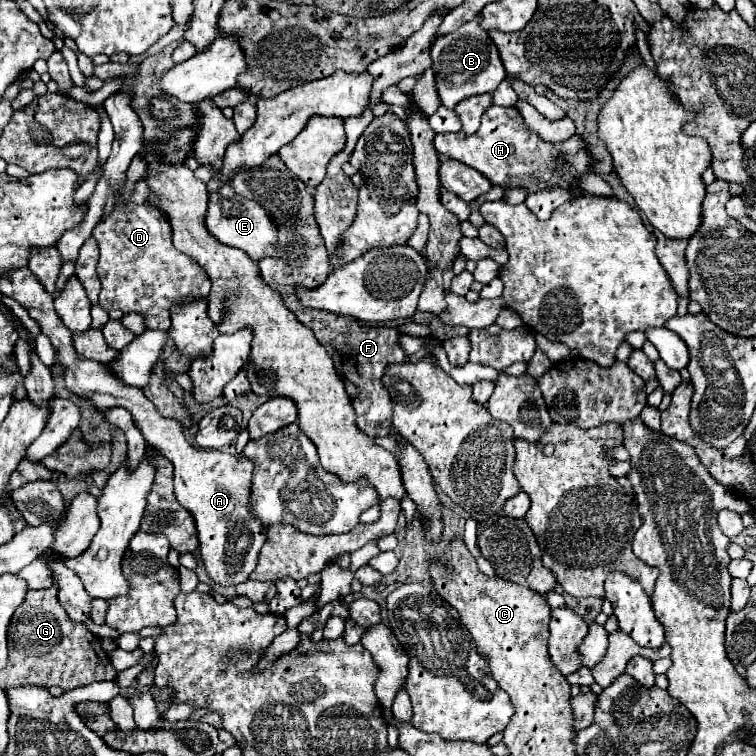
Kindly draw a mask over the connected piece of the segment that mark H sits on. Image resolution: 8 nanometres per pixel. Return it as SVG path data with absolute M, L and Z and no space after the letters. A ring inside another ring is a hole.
M489 106L483 114L481 128L473 136L463 134L437 134L435 148L439 154L445 154L453 160L459 160L477 172L481 172L493 186L501 188L525 188L529 194L545 188L565 188L573 192L575 198L583 196L579 188L579 178L591 172L595 158L591 156L583 136L571 136L563 142L545 142L537 132L529 130L523 122L523 116L517 108ZM563 158L563 162L559 162Z

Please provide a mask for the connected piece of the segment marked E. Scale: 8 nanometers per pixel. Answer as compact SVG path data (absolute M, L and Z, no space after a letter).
M223 184L219 190L209 194L209 210L205 216L205 226L207 230L221 242L231 248L243 250L251 260L261 260L263 256L275 256L277 246L275 246L275 224L263 212L263 208L255 200L239 198L235 190L229 184Z

